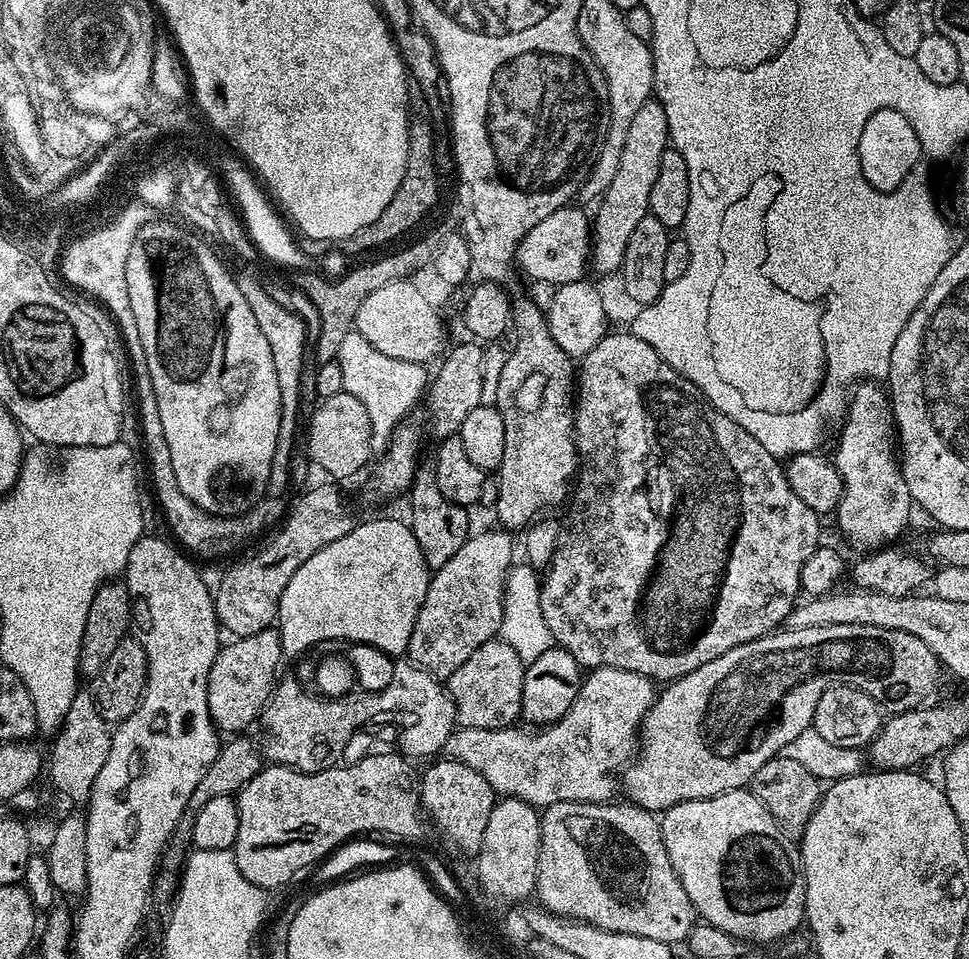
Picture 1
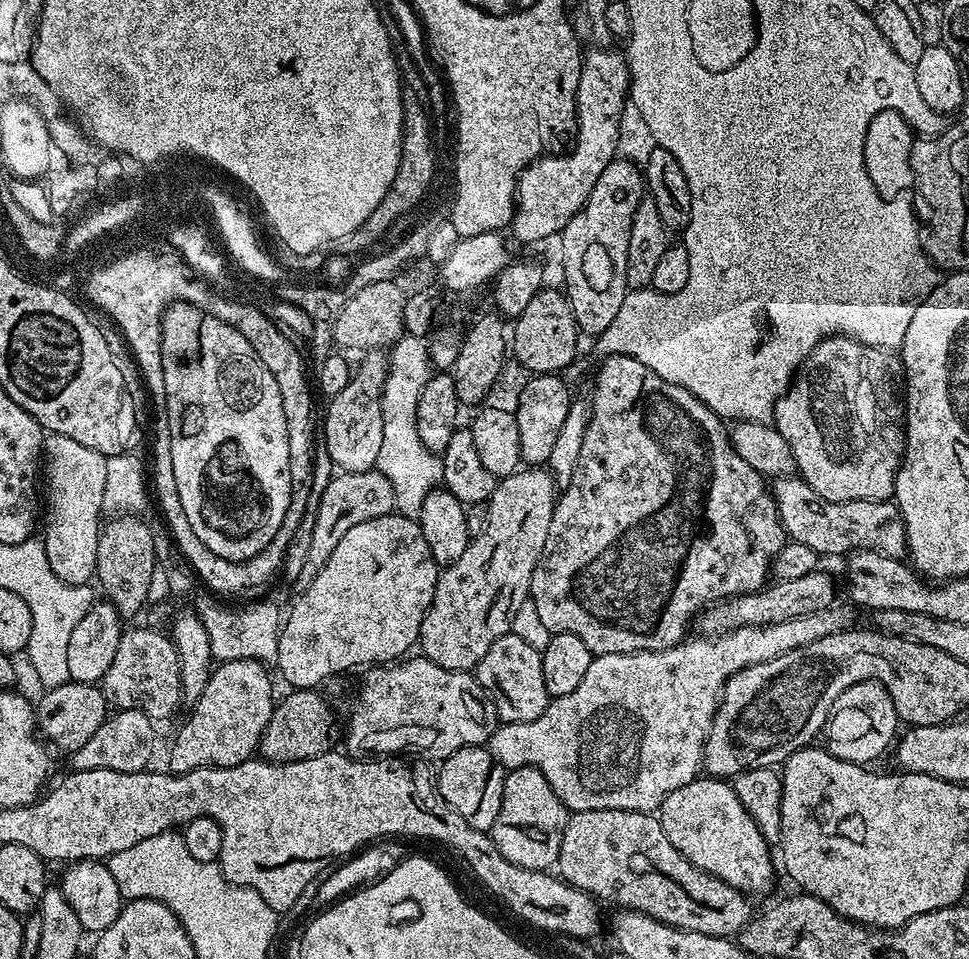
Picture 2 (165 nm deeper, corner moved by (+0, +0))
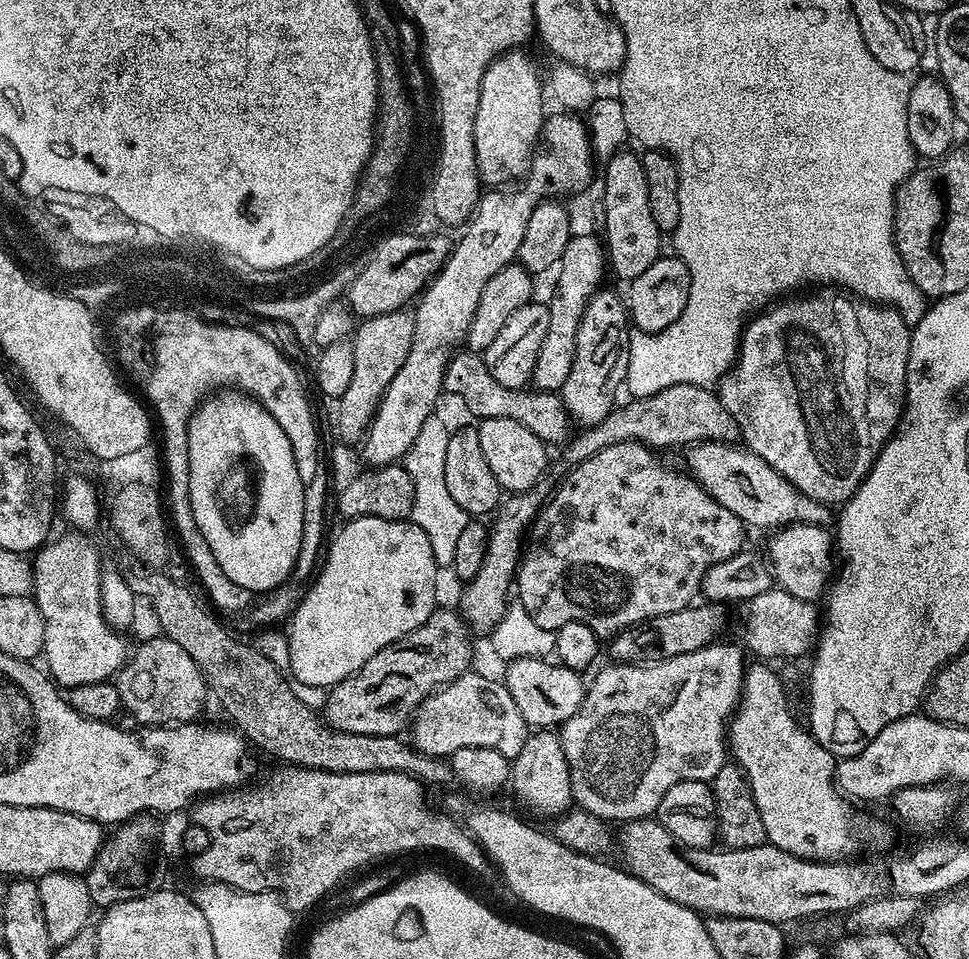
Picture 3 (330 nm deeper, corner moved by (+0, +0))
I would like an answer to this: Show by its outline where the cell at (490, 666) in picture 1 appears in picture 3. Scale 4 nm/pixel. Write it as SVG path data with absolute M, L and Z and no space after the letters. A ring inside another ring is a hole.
M518 658L505 668L508 669L502 675L502 682L507 686L510 698L514 698L514 706L518 706L522 718L533 729L555 729L565 724L582 706L586 691L585 677L562 663L548 658Z

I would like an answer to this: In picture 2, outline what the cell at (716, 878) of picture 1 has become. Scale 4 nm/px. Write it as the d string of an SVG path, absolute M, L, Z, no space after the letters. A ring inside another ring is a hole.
M697 778L691 780L686 786L678 786L678 790L674 790L660 804L658 819L662 830L666 830L666 838L670 838L672 845L691 864L698 866L706 874L717 876L734 890L743 892L748 898L764 896L771 890L772 883L776 880L776 872L778 876L778 868L774 863L773 853L772 856L768 853L770 845L754 826L754 820L750 818L750 814L746 814L746 806L738 802L738 794L734 794L731 783L727 779Z

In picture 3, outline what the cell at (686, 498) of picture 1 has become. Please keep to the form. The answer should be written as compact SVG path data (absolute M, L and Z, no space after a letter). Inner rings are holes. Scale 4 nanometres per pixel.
M623 440L606 446L598 450L598 454L588 456L582 463L575 465L571 469L573 472L561 482L560 489L553 494L552 501L549 504L547 501L543 505L538 516L538 525L540 524L541 529L533 527L527 533L526 547L523 549L514 581L515 591L517 593L520 591L518 603L530 614L530 618L534 618L534 622L538 622L538 626L555 632L557 628L566 626L566 622L582 622L590 626L590 630L594 630L598 637L614 637L619 632L643 624L646 620L653 620L655 616L665 616L674 610L689 607L697 599L700 583L706 572L718 562L726 562L726 558L730 558L745 547L746 525L737 516L730 514L730 510L726 510L726 506L716 501L691 474L684 470L675 472L674 469L667 468L656 456L659 455L652 448L640 444L637 440Z

